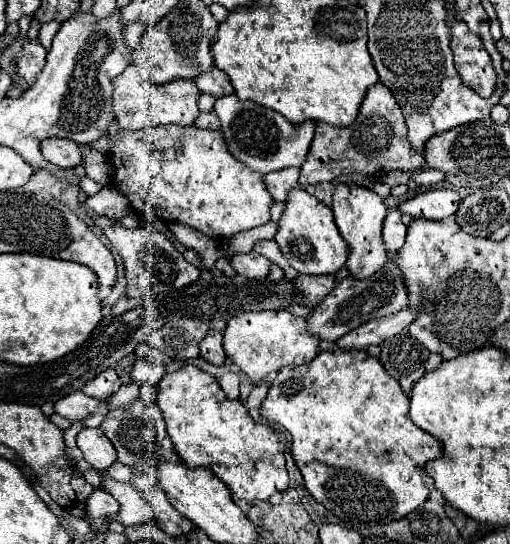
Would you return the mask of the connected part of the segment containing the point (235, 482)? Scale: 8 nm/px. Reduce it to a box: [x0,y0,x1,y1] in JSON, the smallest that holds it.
[157,364,289,504]

